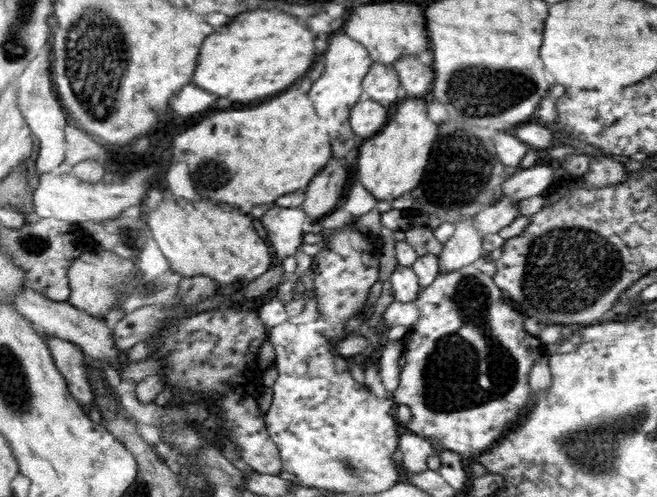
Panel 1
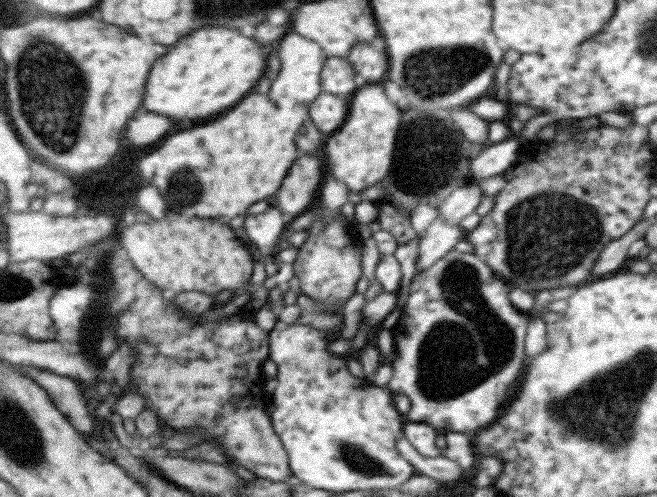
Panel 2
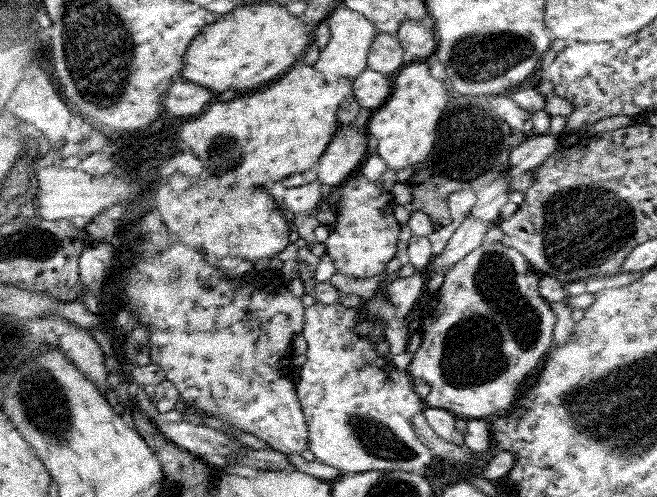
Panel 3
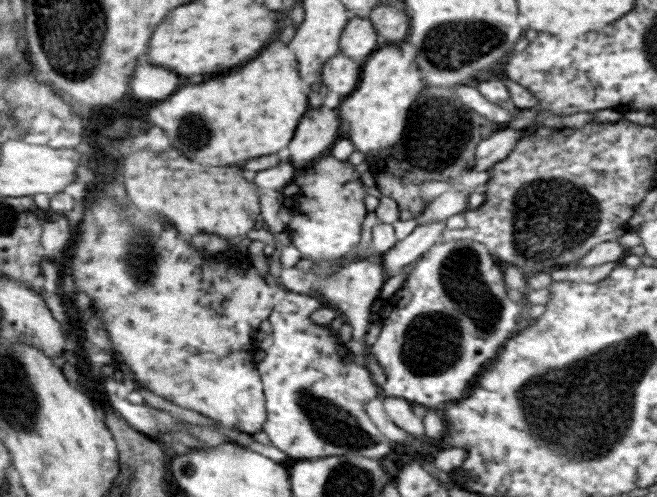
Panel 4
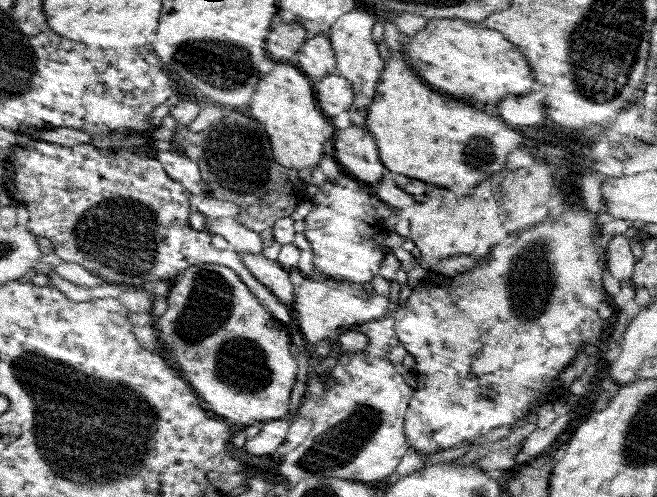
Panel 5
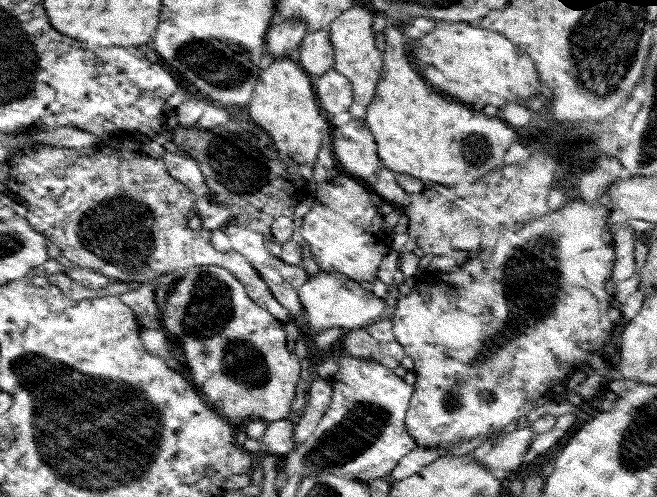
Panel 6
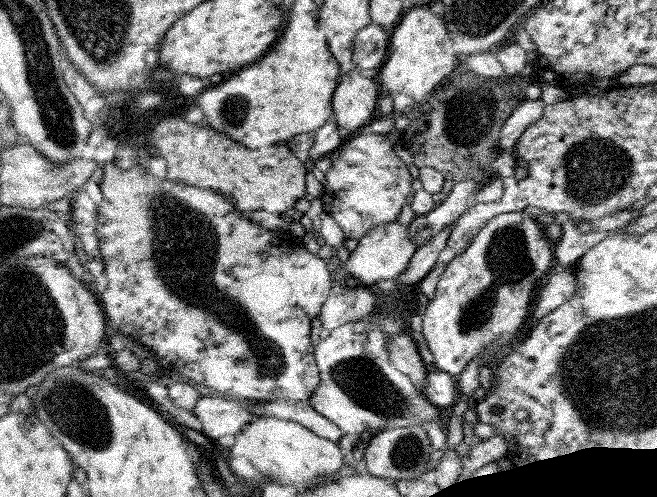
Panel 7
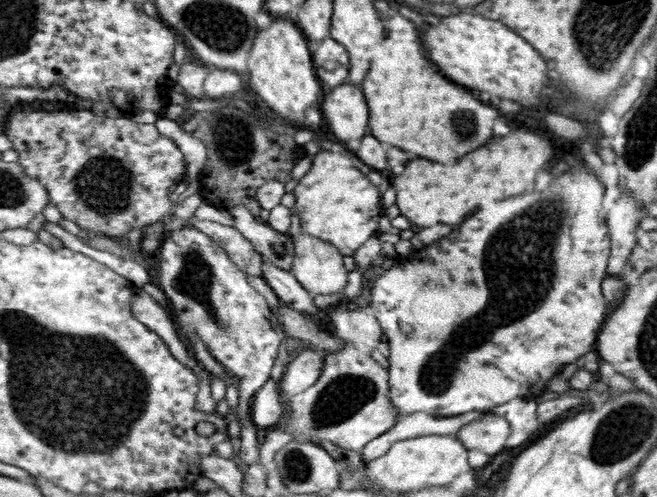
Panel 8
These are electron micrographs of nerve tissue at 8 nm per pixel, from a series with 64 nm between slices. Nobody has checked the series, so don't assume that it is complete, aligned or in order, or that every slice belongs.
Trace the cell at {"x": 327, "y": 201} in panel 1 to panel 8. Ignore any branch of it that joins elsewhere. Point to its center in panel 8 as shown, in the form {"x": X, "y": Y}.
{"x": 345, "y": 106}

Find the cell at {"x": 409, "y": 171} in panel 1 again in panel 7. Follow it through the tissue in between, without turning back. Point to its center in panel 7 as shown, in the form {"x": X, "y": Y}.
{"x": 421, "y": 54}

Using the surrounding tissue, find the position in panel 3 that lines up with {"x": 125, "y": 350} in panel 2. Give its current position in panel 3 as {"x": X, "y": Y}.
{"x": 154, "y": 315}

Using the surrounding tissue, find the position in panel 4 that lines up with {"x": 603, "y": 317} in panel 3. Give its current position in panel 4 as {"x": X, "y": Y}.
{"x": 566, "y": 311}

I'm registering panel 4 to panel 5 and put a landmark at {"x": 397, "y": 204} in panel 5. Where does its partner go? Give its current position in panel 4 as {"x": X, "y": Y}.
{"x": 275, "y": 180}

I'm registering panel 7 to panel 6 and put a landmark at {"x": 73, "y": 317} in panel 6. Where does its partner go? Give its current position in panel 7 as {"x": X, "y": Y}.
{"x": 645, "y": 254}

